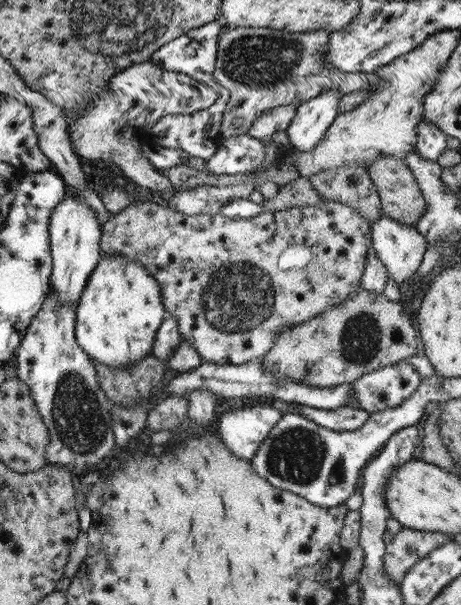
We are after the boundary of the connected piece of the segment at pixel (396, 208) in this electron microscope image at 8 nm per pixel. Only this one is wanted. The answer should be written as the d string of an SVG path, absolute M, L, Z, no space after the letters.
M379 156L367 167L367 175L375 184L379 194L382 215L393 221L399 221L403 225L415 226L417 219L420 219L421 215L425 213L425 201L404 160L393 156Z

